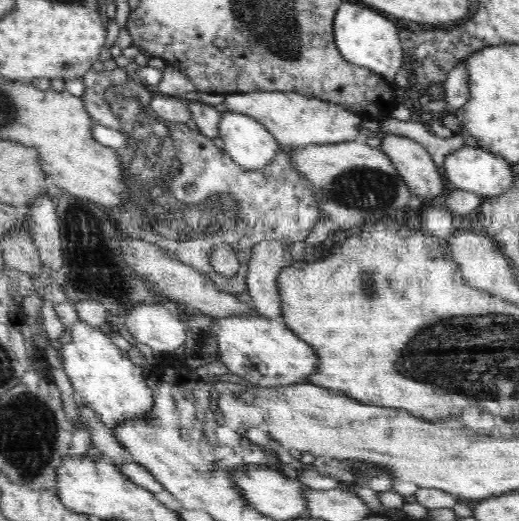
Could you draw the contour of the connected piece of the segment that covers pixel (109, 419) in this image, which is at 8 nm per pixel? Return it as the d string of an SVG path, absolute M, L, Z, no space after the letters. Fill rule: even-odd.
M80 320L71 326L70 342L63 344L63 368L72 387L107 428L112 431L117 424L137 420L149 415L154 408L154 390L143 375L146 367L137 366L124 349L117 347L103 328L93 328Z

